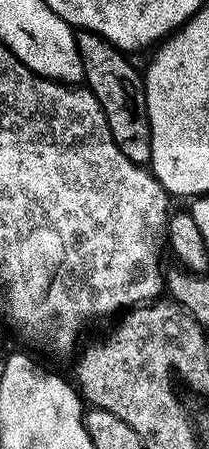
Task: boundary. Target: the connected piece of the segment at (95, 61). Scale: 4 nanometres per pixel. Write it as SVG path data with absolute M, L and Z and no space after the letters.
M80 30L76 34L75 44L81 57L84 84L94 93L105 113L116 145L129 161L148 164L151 160L151 126L148 121L146 84L140 70L138 73L119 48L91 31Z

